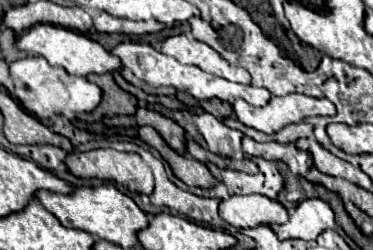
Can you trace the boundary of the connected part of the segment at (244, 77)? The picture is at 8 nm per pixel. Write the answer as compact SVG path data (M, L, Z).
M184 34L180 36L172 36L168 40L164 40L162 44L162 52L176 58L180 64L192 64L198 66L214 76L226 78L230 82L238 82L238 84L250 84L250 74L246 68L242 66L234 66L230 62L226 62L216 50L212 50L208 44L198 42L198 40L190 40Z

